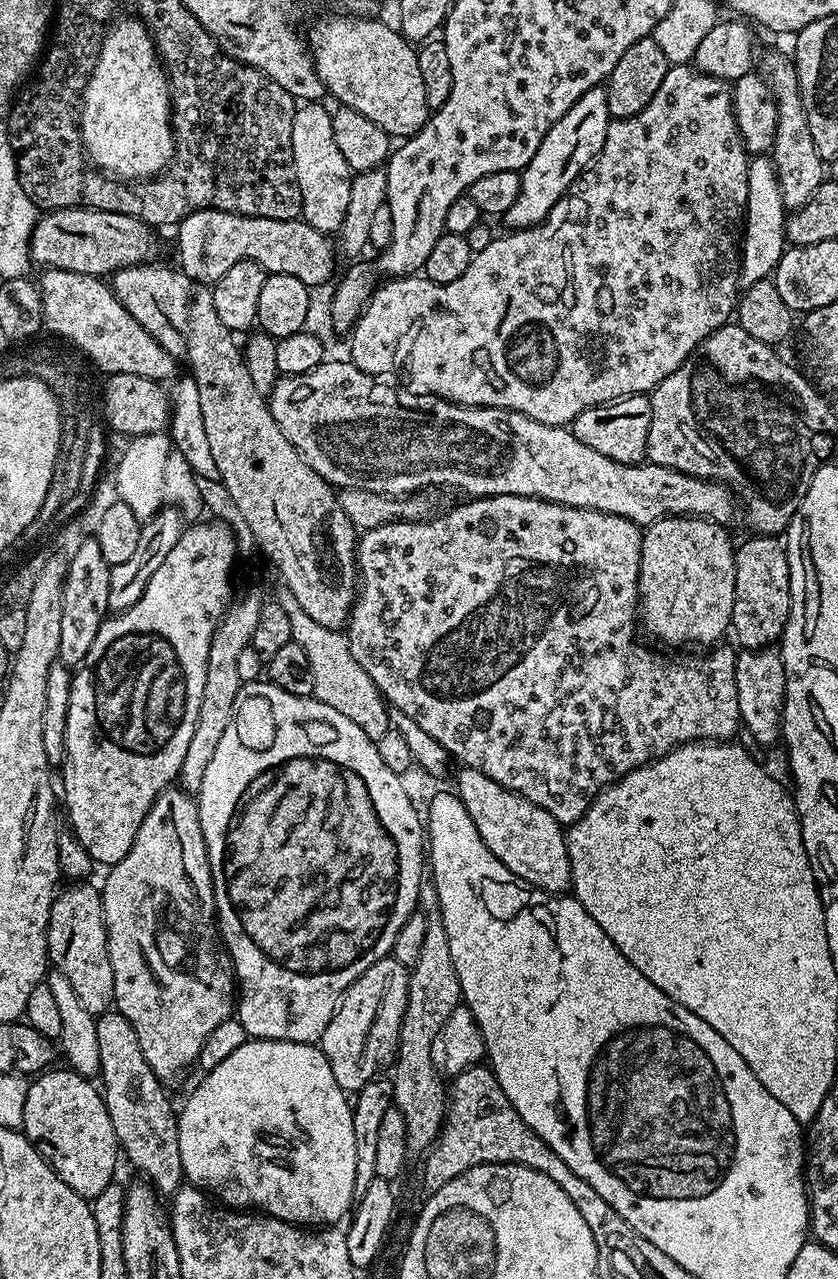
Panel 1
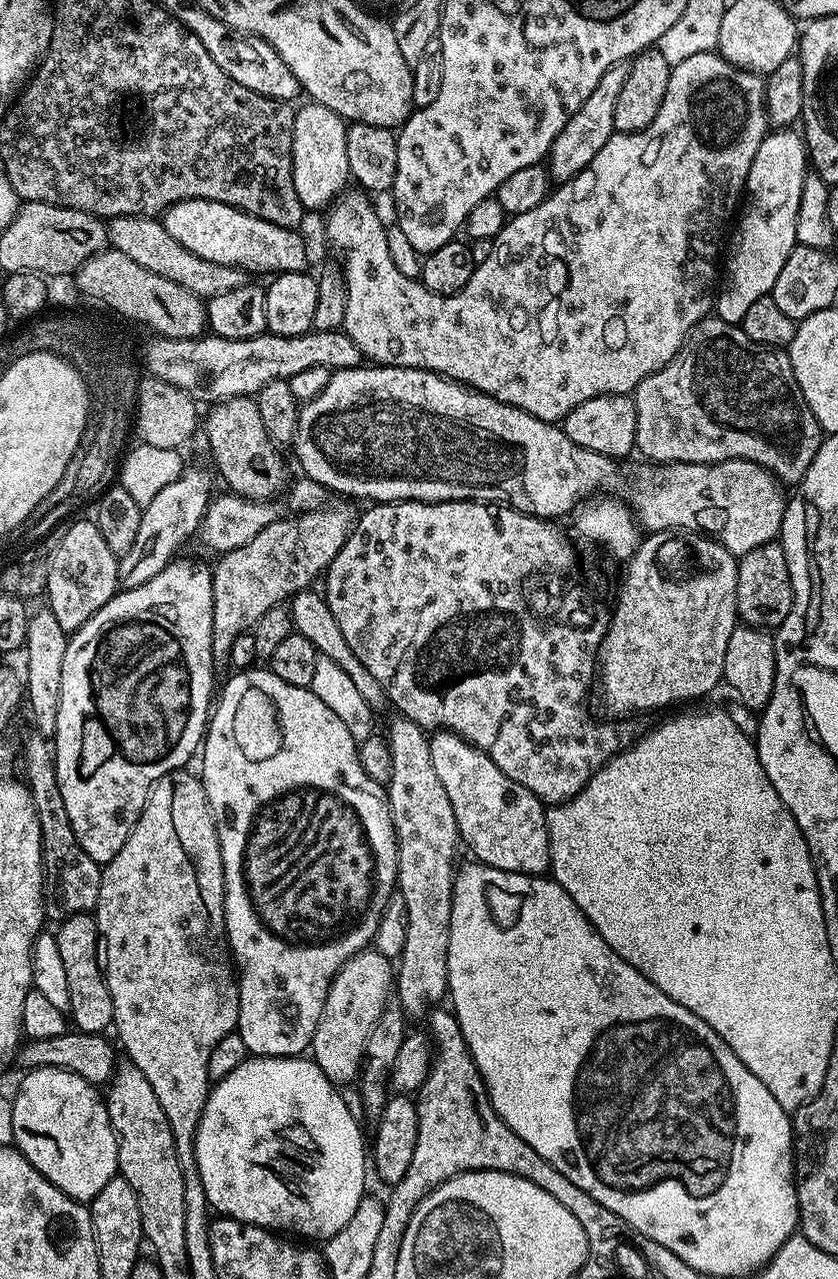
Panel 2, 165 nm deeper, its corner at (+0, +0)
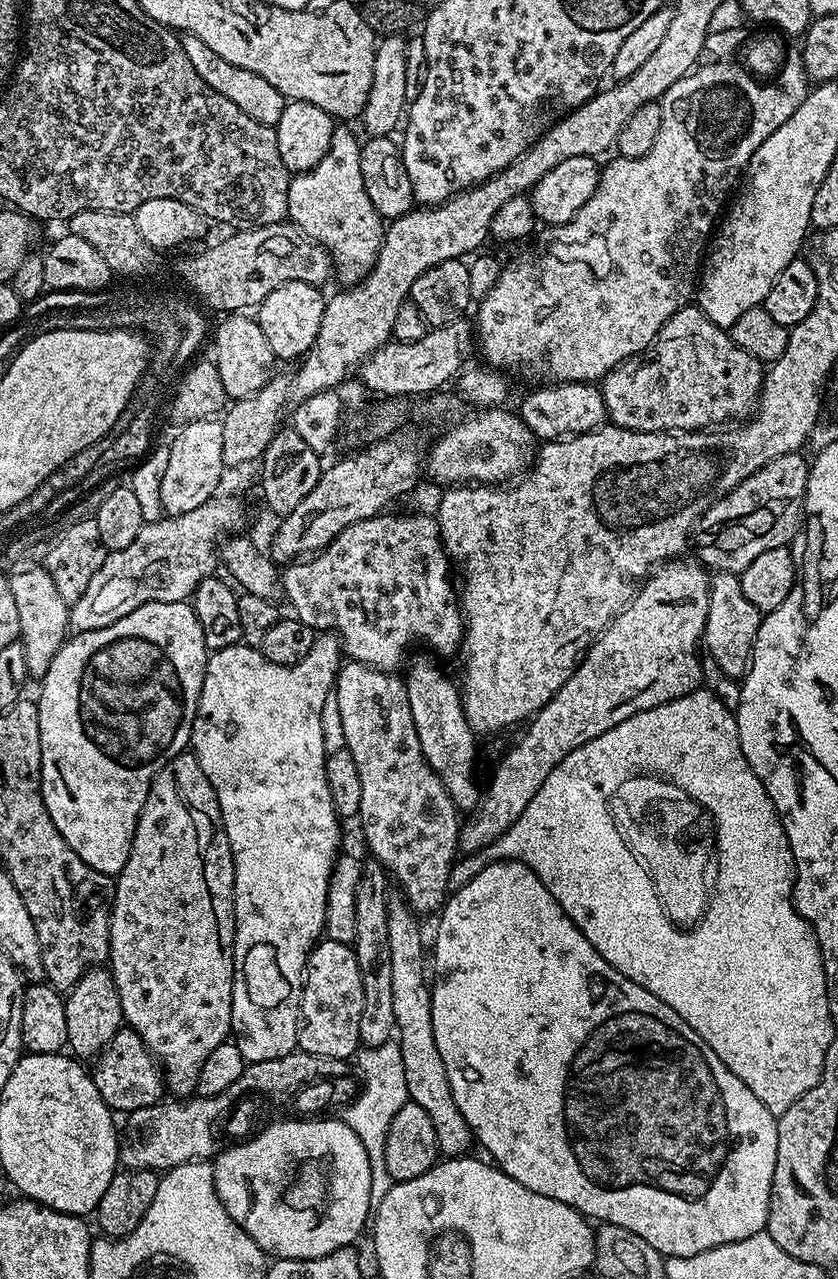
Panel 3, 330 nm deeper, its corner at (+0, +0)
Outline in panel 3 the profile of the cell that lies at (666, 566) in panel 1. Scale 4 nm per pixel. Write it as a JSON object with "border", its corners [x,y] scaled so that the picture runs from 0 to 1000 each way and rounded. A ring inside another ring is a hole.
{"border":[[[802,436],[796,439],[789,440],[786,443],[763,457],[761,462],[755,465],[751,471],[740,477],[737,481],[729,482],[728,487],[730,487],[730,489],[728,489],[721,495],[716,494],[715,496],[705,501],[705,506],[696,511],[695,515],[684,524],[683,529],[659,543],[659,548],[656,548],[652,553],[646,554],[638,560],[634,561],[632,565],[629,567],[629,568],[631,568],[630,573],[598,593],[597,598],[592,600],[592,605],[587,608],[587,617],[582,619],[582,626],[579,627],[578,633],[575,633],[576,629],[572,633],[572,635],[574,634],[573,639],[570,639],[569,641],[561,642],[560,644],[557,644],[557,643],[550,643],[547,660],[553,665],[555,663],[558,666],[572,667],[582,660],[589,660],[593,655],[619,640],[623,633],[628,633],[628,627],[632,627],[632,624],[637,624],[642,615],[647,615],[647,611],[652,611],[652,608],[656,608],[656,602],[661,602],[661,599],[666,599],[666,596],[671,596],[671,593],[680,590],[686,585],[693,585],[699,580],[704,580],[709,577],[723,574],[723,571],[733,571],[733,568],[747,565],[747,561],[757,561],[757,558],[761,558],[766,555],[776,555],[780,552],[790,552],[795,549],[814,546],[819,543],[832,540],[832,539],[839,536],[835,534],[840,532],[840,519],[835,517],[835,513],[831,509],[837,509],[838,501],[841,497],[840,491],[845,483],[845,478],[847,477],[850,455],[846,445],[841,443],[834,437],[831,437],[832,439],[811,437],[816,436]]]}

